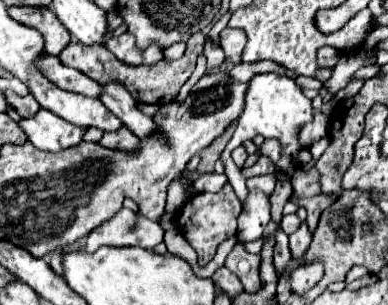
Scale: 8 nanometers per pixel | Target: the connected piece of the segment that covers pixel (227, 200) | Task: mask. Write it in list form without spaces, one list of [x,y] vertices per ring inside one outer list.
[[[226,184],[226,188],[218,194],[210,194],[210,192],[202,192],[194,198],[190,198],[182,210],[180,210],[180,216],[178,216],[178,226],[180,226],[180,232],[184,234],[184,238],[190,242],[190,246],[198,252],[198,264],[200,266],[206,266],[212,256],[216,254],[216,248],[228,240],[230,236],[236,234],[238,230],[238,214],[240,214],[240,200],[236,198],[234,190],[230,184]]]

